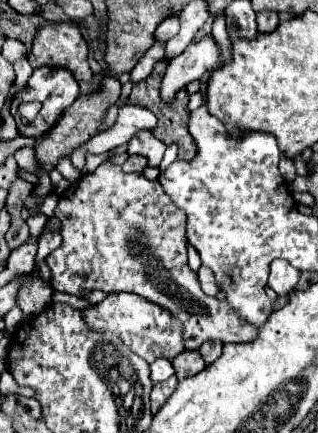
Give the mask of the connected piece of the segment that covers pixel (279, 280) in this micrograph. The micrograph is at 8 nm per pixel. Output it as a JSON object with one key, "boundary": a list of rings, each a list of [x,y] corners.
{"boundary":[[[274,259],[274,263],[270,263],[268,285],[278,295],[288,295],[290,291],[294,291],[298,281],[300,281],[300,271],[290,267],[290,263],[286,263],[286,259]]]}

